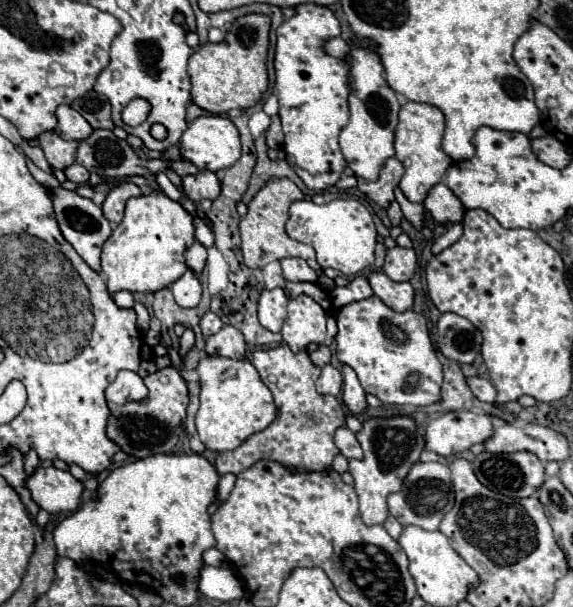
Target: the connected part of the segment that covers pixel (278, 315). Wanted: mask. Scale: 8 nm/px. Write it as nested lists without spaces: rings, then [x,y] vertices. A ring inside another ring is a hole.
[[[283,289],[263,291],[259,299],[259,323],[269,331],[279,333],[287,317],[287,301],[289,299]]]

